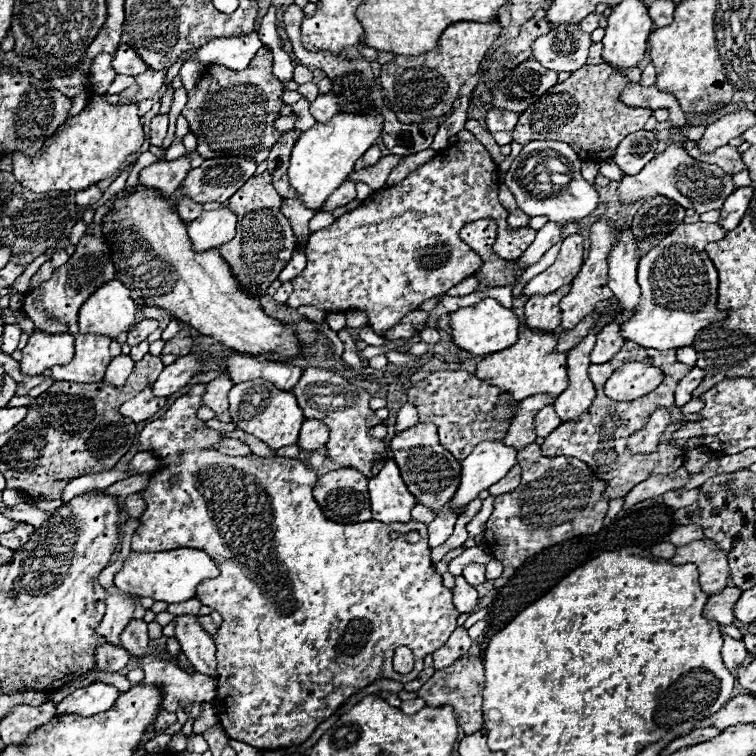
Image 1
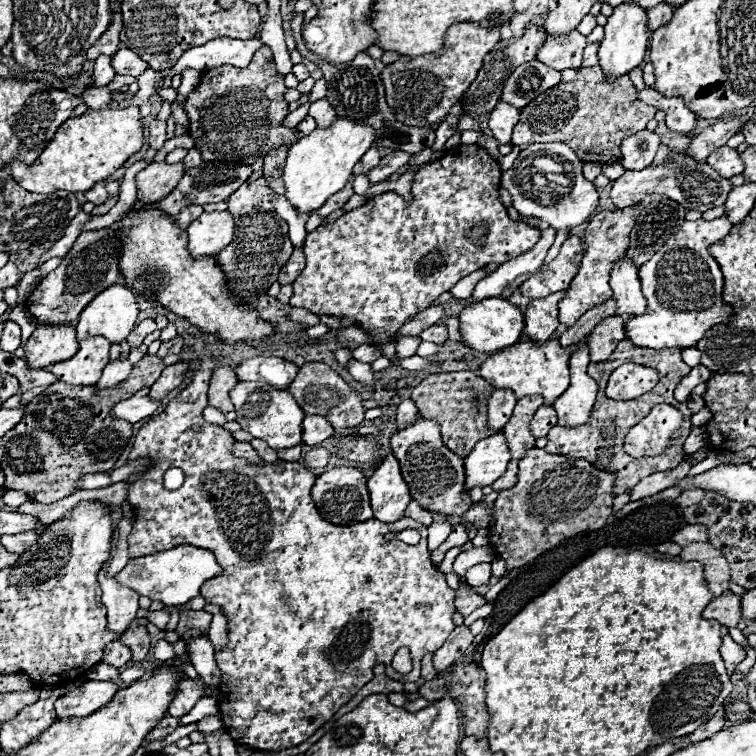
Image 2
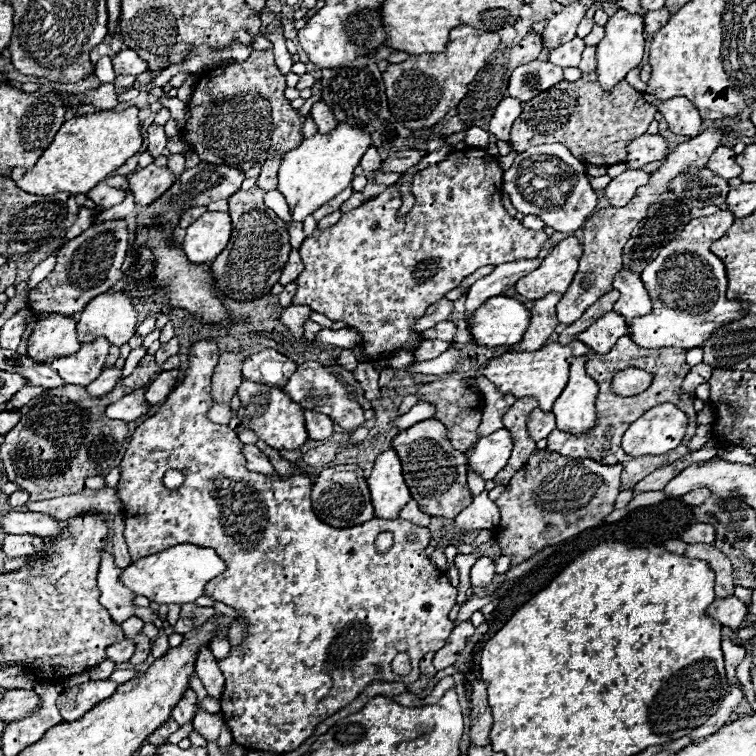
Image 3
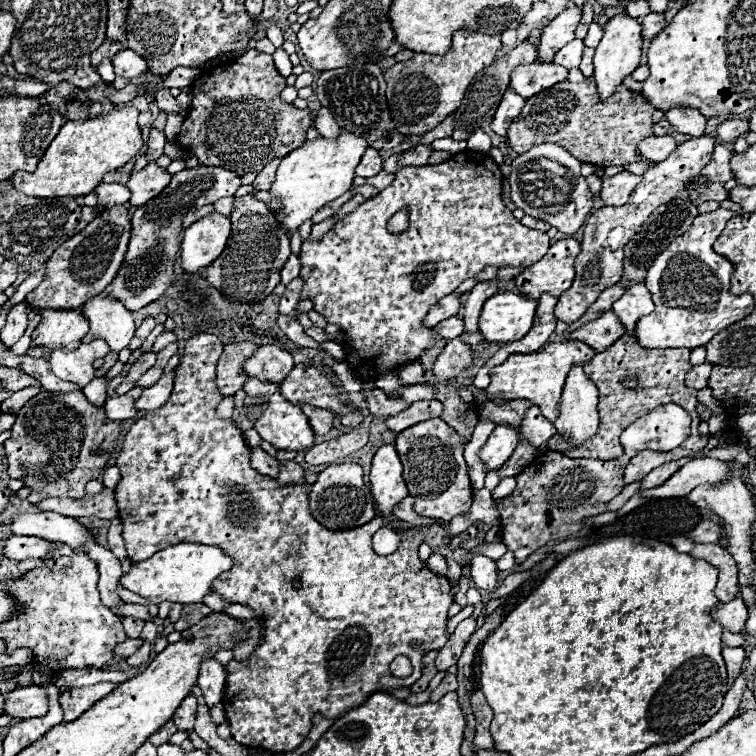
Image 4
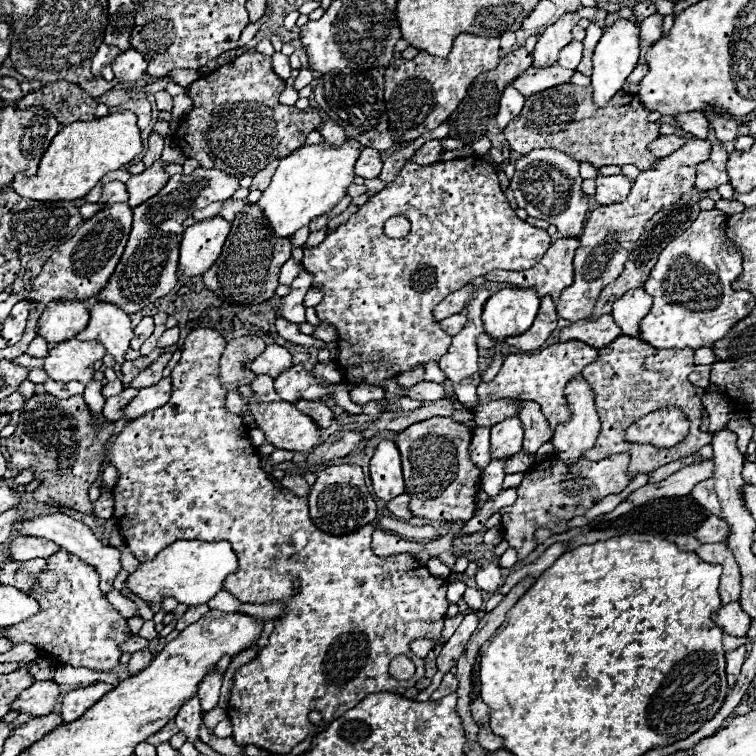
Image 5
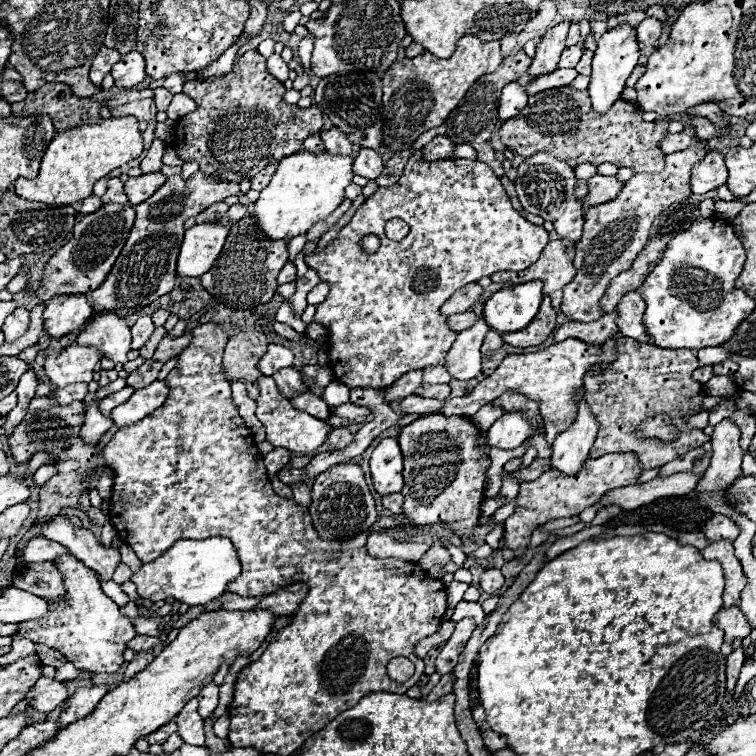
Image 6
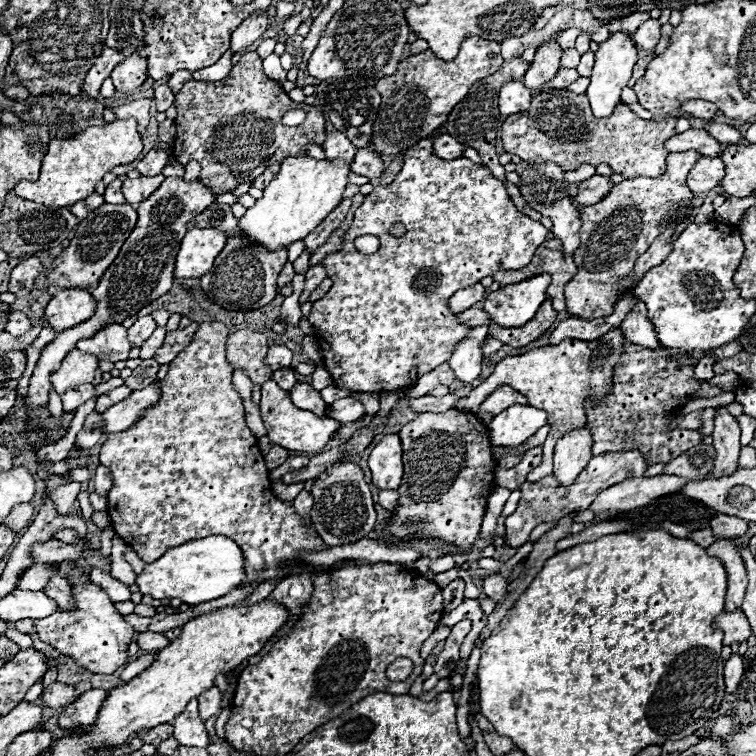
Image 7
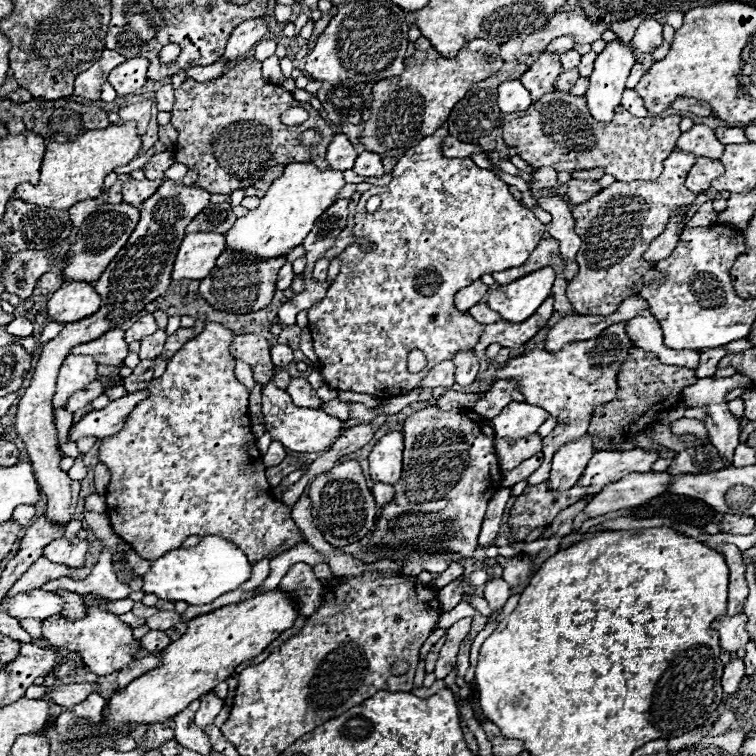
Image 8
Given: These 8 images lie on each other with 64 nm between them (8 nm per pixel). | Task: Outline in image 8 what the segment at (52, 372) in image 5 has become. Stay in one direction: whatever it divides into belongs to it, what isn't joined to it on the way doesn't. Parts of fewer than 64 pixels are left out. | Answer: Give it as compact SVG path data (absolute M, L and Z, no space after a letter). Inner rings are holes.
M74 354L66 356L56 380L56 394L54 394L52 406L56 410L64 410L68 404L68 398L74 392L84 390L92 380L96 380L96 376L98 376L96 362L92 362L92 358L74 356Z

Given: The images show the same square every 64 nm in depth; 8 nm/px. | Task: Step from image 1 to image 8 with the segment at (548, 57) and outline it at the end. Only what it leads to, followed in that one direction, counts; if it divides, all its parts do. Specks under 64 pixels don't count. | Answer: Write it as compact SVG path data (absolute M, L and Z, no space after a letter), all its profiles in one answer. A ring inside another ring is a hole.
M568 50L568 52L560 54L560 64L562 64L562 70L576 68L580 64L580 54L576 50Z

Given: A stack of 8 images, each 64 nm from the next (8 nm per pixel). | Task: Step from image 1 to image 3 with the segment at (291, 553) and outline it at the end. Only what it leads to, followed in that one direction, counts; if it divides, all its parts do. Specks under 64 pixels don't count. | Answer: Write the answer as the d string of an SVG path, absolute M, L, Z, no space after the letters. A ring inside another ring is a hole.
M198 340L190 346L188 352L188 366L184 370L184 380L172 390L172 394L168 396L168 400L160 406L160 410L150 416L146 422L142 422L126 448L126 454L120 462L120 470L122 470L122 478L118 482L118 496L122 502L122 514L126 518L126 528L124 528L124 538L130 550L130 558L138 560L150 554L156 554L160 550L166 550L170 546L176 544L200 544L200 546L212 546L220 558L224 558L228 562L228 572L216 576L212 582L208 582L208 586L204 588L206 596L212 596L216 602L224 602L226 606L232 606L236 610L242 612L242 618L248 624L248 638L244 640L246 644L242 644L242 648L232 648L230 656L224 660L218 660L220 670L226 676L226 684L224 684L224 692L220 698L222 704L222 716L224 722L228 724L234 742L248 748L248 750L268 750L268 752L292 752L296 750L306 738L312 736L314 728L318 722L330 718L332 714L336 714L338 710L342 710L344 706L348 706L350 702L354 702L362 690L372 684L374 680L382 680L382 682L402 682L402 684L412 684L418 680L420 670L418 670L418 662L422 660L424 654L428 652L436 652L440 650L440 646L444 646L444 642L450 636L450 630L454 628L454 624L448 618L448 612L452 610L452 606L456 604L456 594L458 590L450 584L450 580L440 574L432 564L430 558L424 554L424 548L430 542L430 534L428 528L416 526L408 520L396 518L396 520L382 520L382 518L372 518L368 522L364 522L364 526L354 526L352 530L332 530L332 526L324 526L324 522L320 522L316 518L316 514L312 512L310 506L310 490L312 490L312 482L308 478L306 472L298 472L298 476L290 476L286 480L282 480L278 474L272 476L264 476L258 472L252 472L246 468L246 458L242 454L242 442L238 440L238 434L222 424L214 424L208 418L208 410L216 404L212 394L210 394L210 378L214 374L214 368L218 364L218 344L214 340ZM168 470L180 470L184 474L184 484L176 490L170 490L162 484L162 478ZM380 532L392 532L394 534L394 548L390 548L386 554L376 552L374 548L374 540ZM408 534L414 534L416 538L412 542L406 540ZM398 652L408 652L410 660L412 660L412 672L408 676L398 676L392 674L390 670L390 662L394 660L394 656Z

